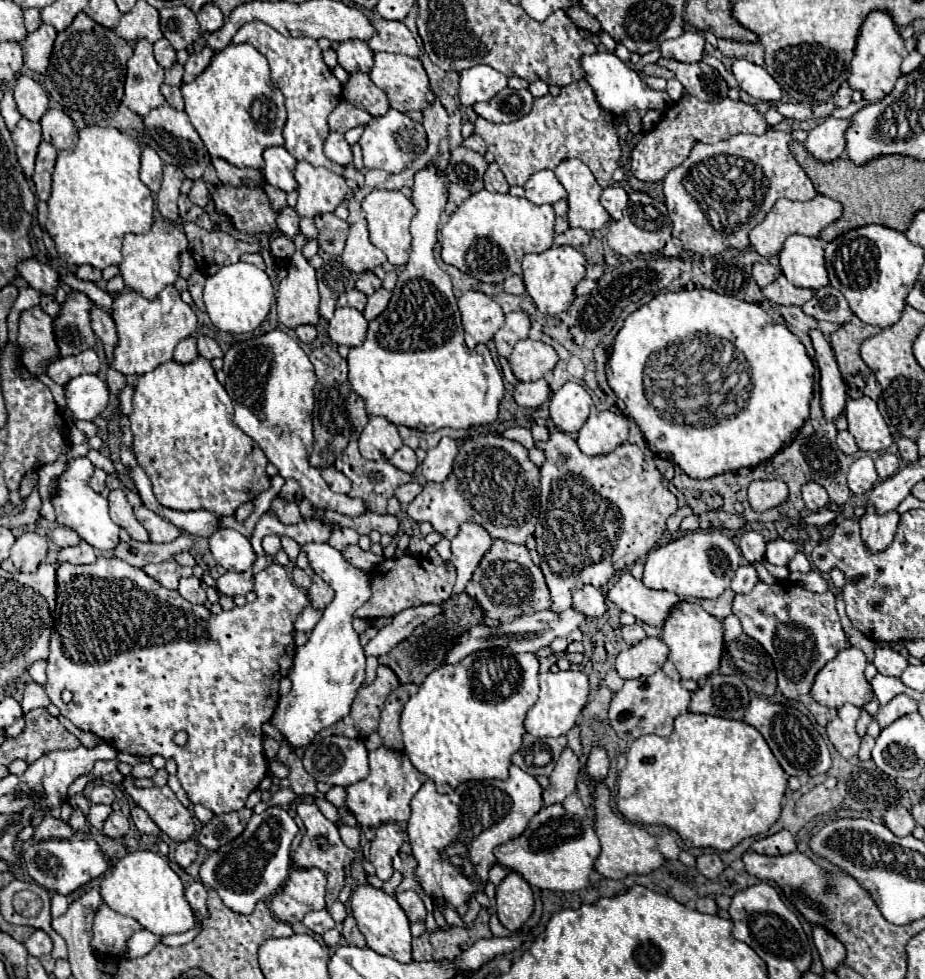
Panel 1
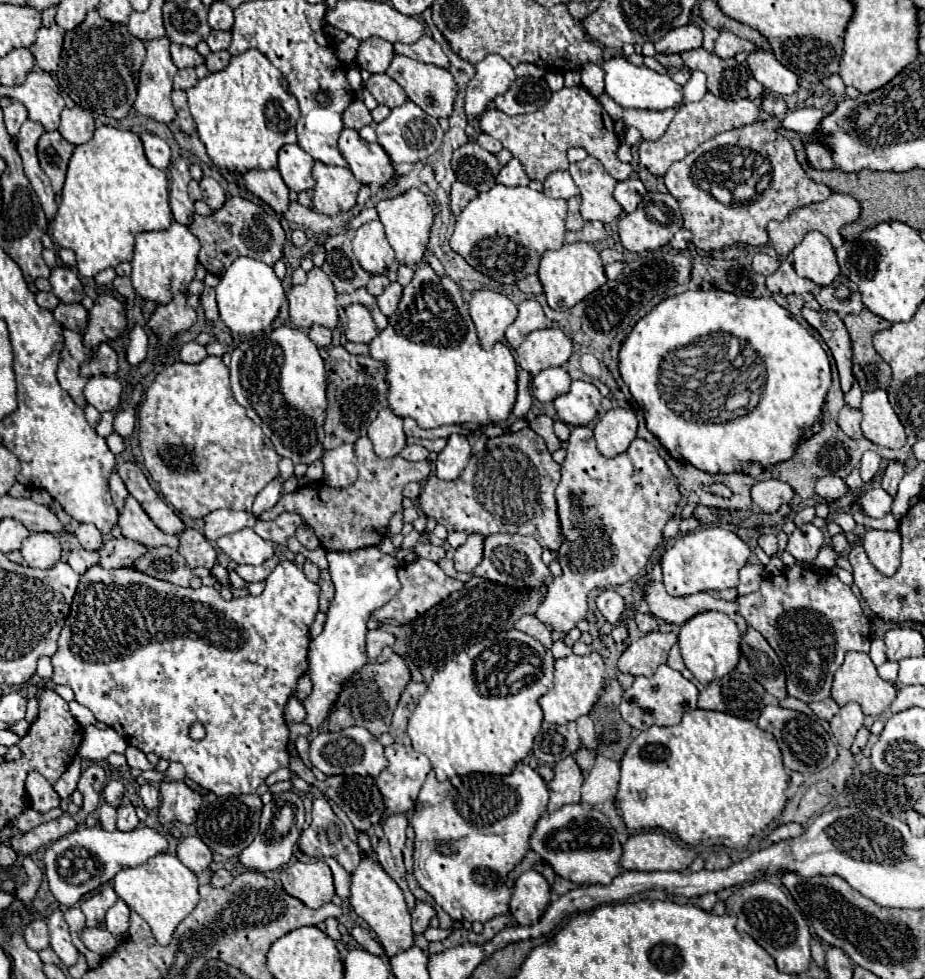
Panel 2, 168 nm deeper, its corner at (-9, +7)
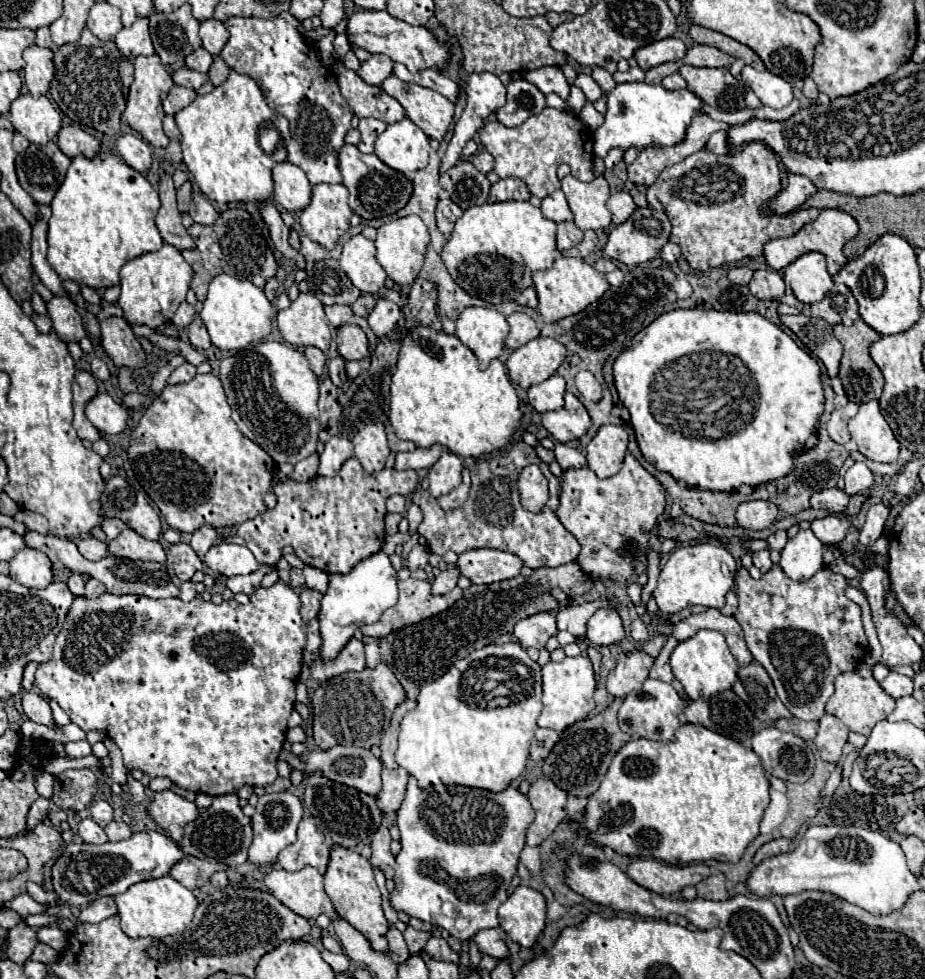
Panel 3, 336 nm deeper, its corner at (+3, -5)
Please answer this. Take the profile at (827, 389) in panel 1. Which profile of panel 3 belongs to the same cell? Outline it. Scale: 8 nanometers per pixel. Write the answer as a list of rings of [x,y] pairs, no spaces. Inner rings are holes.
[[[780,315],[780,321],[826,365],[830,377],[838,377],[842,345],[834,337],[830,323],[808,315]]]

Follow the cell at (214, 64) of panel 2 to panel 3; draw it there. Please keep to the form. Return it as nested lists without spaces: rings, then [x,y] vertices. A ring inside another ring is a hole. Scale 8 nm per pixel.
[[[214,57],[214,63],[212,63],[210,71],[208,71],[208,81],[210,81],[212,85],[220,85],[220,83],[226,81],[228,73],[230,73],[230,69],[226,67],[226,63],[224,63],[220,57]]]

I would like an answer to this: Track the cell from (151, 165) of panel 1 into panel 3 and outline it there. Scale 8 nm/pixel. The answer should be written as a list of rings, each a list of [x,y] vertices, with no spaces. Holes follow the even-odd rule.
[[[122,135],[116,141],[118,155],[138,173],[148,173],[152,167],[152,151],[148,143],[136,135]]]

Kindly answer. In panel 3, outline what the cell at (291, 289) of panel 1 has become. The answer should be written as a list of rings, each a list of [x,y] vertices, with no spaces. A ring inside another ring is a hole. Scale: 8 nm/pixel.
[[[300,293],[288,309],[278,311],[278,329],[284,341],[294,347],[314,345],[326,351],[330,345],[330,327],[322,303],[312,293]]]

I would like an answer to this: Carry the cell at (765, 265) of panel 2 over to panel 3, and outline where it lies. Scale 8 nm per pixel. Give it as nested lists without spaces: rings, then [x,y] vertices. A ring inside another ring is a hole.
[[[734,267],[728,271],[728,279],[736,285],[748,285],[752,281],[752,269],[750,267]]]

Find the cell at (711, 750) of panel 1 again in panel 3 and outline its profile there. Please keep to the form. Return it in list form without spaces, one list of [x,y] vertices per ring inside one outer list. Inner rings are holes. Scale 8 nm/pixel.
[[[686,723],[676,731],[674,741],[636,739],[614,755],[602,785],[590,795],[584,827],[596,845],[612,847],[622,855],[662,859],[670,865],[708,859],[738,863],[748,843],[758,835],[764,809],[770,803],[768,791],[768,777],[752,749],[702,725]]]

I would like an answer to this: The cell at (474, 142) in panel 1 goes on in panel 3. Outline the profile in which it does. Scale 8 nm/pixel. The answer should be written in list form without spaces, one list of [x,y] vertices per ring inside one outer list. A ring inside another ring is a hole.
[[[478,151],[476,155],[470,157],[470,161],[472,161],[472,165],[474,165],[478,171],[482,171],[482,173],[492,171],[492,167],[494,167],[494,157],[492,157],[490,153],[486,153],[486,151]]]

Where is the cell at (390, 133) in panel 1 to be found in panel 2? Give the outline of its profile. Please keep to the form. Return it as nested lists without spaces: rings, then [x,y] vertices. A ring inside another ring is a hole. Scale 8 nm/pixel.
[[[406,101],[404,105],[392,109],[388,119],[378,123],[376,135],[378,135],[378,143],[386,149],[386,153],[390,155],[390,159],[394,163],[418,163],[418,161],[428,159],[440,147],[444,131],[440,127],[438,119],[424,113],[412,101]]]

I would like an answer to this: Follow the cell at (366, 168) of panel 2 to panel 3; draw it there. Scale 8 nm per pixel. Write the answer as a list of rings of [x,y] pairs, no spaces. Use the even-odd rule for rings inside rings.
[[[344,145],[338,151],[338,167],[344,177],[344,185],[350,191],[350,209],[362,219],[376,219],[396,213],[406,205],[412,195],[412,183],[398,171],[386,167],[376,155],[364,155],[354,145]]]

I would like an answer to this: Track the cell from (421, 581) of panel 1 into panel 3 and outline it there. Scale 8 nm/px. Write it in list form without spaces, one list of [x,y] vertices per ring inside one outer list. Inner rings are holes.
[[[406,579],[398,581],[400,597],[394,607],[390,607],[380,621],[372,625],[364,625],[360,631],[366,637],[386,637],[392,631],[398,631],[402,627],[414,625],[422,619],[428,619],[444,609],[448,609],[452,603],[456,603],[462,597],[462,589],[456,587],[452,593],[446,595],[434,595],[428,581],[422,579]]]

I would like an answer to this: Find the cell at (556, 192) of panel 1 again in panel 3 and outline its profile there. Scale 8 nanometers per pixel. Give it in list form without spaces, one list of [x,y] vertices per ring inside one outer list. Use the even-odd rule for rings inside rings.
[[[554,191],[552,195],[542,199],[542,213],[544,213],[544,217],[548,217],[556,223],[572,219],[572,211],[570,211],[568,201],[566,201],[562,191]]]

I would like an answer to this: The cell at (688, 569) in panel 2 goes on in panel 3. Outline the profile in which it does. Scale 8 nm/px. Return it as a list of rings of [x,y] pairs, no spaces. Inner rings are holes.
[[[698,543],[698,545],[684,545],[674,549],[666,561],[660,567],[658,587],[654,589],[654,599],[658,603],[658,609],[662,613],[678,613],[684,607],[692,605],[704,605],[722,609],[726,603],[726,593],[734,587],[736,577],[736,561],[734,557],[724,549],[710,543]]]

